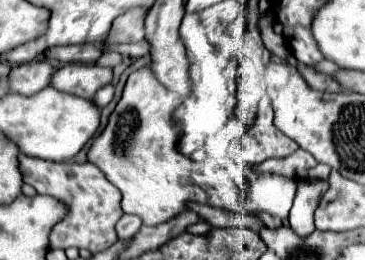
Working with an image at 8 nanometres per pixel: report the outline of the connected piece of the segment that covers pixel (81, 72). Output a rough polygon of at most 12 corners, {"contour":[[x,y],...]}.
{"contour":[[64,65],[52,85],[92,99],[112,83],[112,69]]}

